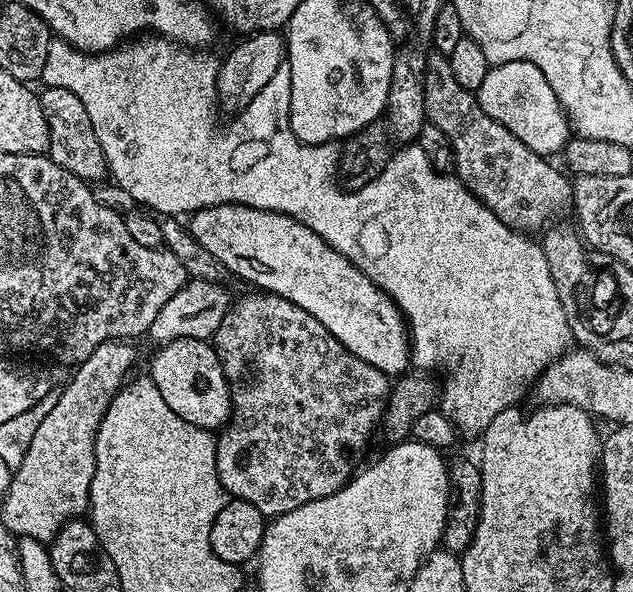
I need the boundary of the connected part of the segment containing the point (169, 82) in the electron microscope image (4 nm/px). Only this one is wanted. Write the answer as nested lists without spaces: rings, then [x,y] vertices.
[[[135,36],[114,48],[104,49],[102,54],[84,53],[70,46],[68,42],[64,42],[62,38],[52,37],[41,82],[44,87],[69,88],[69,92],[73,92],[73,96],[77,96],[77,100],[85,104],[85,112],[89,112],[93,132],[97,132],[97,140],[101,144],[101,152],[105,152],[110,177],[116,186],[125,188],[125,192],[129,192],[132,203],[139,205],[140,202],[143,205],[140,207],[159,216],[183,216],[183,213],[186,215],[188,212],[198,212],[201,208],[210,206],[241,204],[249,208],[261,208],[278,214],[287,214],[309,228],[313,228],[317,236],[321,236],[334,250],[341,252],[341,256],[349,259],[362,274],[369,276],[373,284],[381,287],[398,304],[400,312],[407,319],[411,339],[411,366],[419,372],[443,370],[444,378],[441,378],[438,409],[442,410],[445,416],[449,416],[449,420],[460,435],[468,434],[469,437],[478,439],[485,432],[485,428],[493,424],[493,416],[497,416],[497,412],[505,412],[516,405],[520,401],[519,396],[526,390],[528,393],[543,372],[551,367],[562,354],[567,353],[569,343],[572,341],[565,308],[557,296],[553,276],[549,276],[549,264],[545,260],[542,245],[536,239],[535,242],[531,239],[534,237],[511,230],[504,222],[497,220],[497,216],[493,216],[493,212],[489,212],[489,208],[485,208],[482,200],[469,187],[463,185],[458,177],[435,170],[429,156],[425,156],[425,152],[421,152],[417,144],[407,144],[396,149],[392,153],[389,164],[381,172],[381,176],[377,176],[372,182],[356,191],[344,188],[342,185],[339,187],[335,183],[335,174],[337,178],[341,170],[341,150],[334,142],[322,142],[320,146],[302,144],[287,146],[285,152],[291,157],[287,166],[262,166],[262,162],[269,161],[273,156],[272,148],[261,148],[242,160],[235,158],[228,143],[223,143],[223,138],[215,127],[215,102],[217,106],[215,81],[219,75],[219,64],[218,57],[210,58],[207,52],[196,52],[190,46],[180,46],[172,39],[158,36]]]

